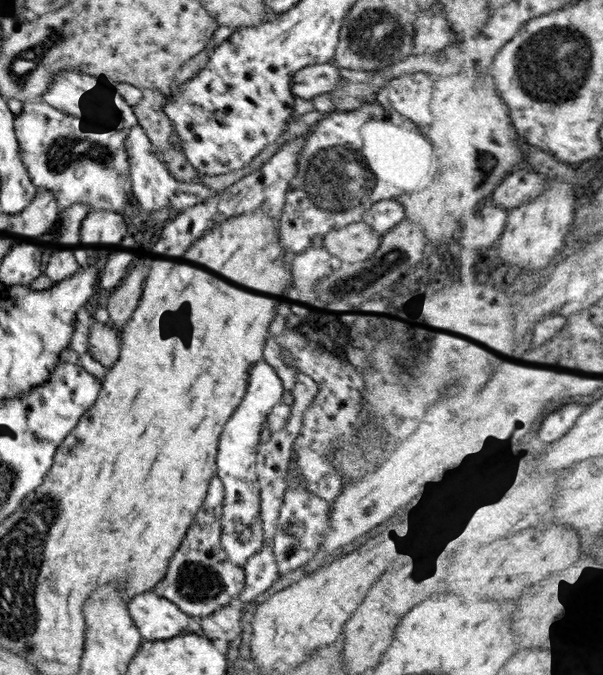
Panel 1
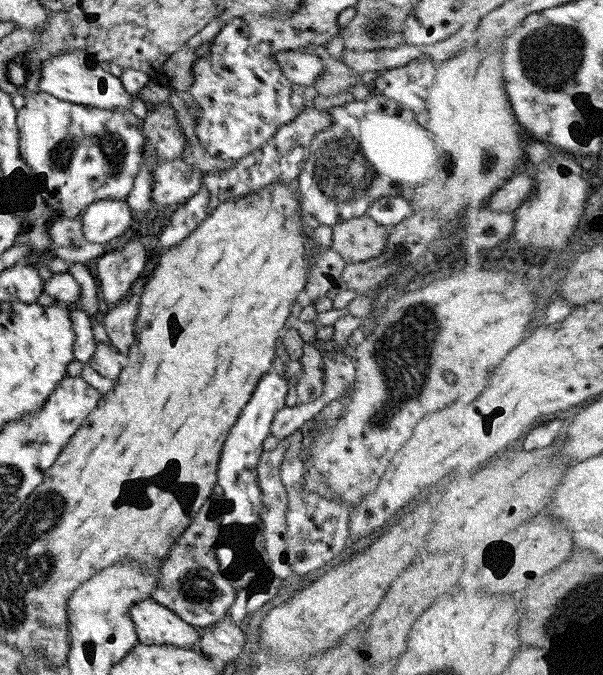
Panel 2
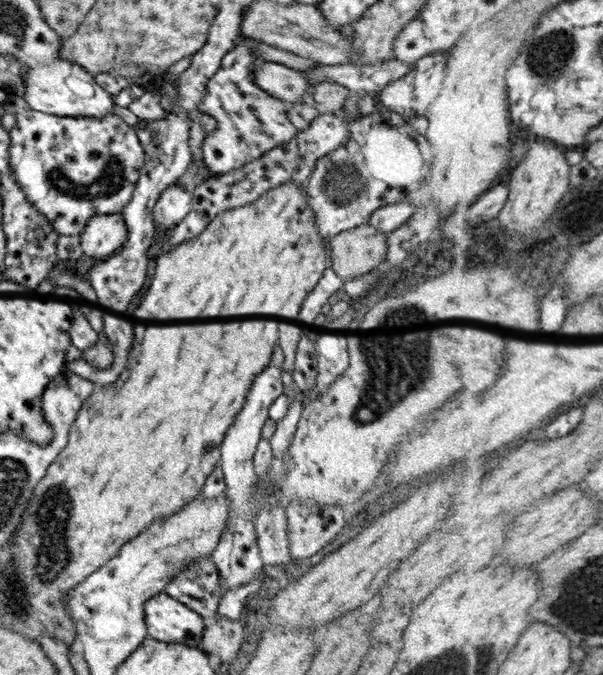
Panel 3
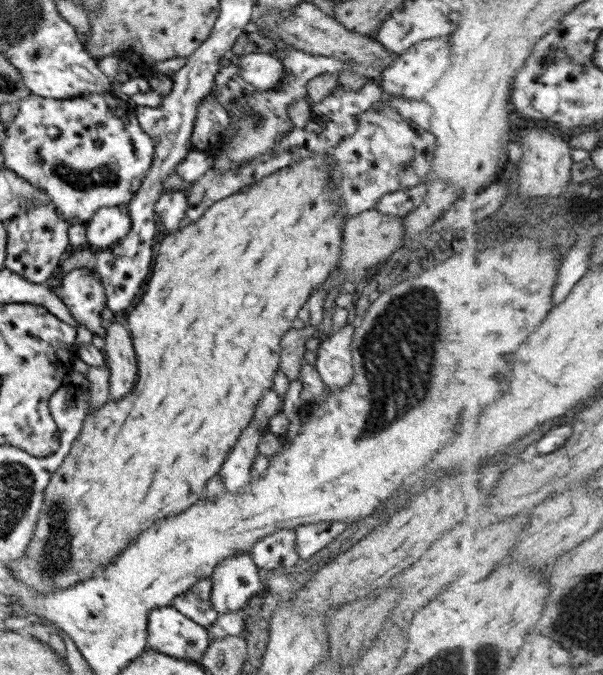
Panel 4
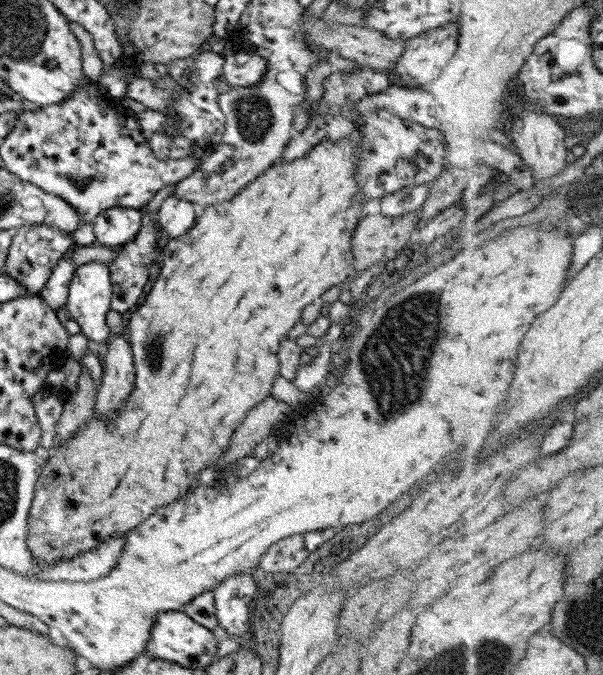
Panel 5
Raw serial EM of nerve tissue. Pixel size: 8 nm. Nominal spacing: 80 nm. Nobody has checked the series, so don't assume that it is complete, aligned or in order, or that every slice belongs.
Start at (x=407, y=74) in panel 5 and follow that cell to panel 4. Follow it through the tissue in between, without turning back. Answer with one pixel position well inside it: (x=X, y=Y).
(x=421, y=66)

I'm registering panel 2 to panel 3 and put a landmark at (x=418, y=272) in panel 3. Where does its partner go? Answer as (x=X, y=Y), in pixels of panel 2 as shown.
(x=429, y=265)

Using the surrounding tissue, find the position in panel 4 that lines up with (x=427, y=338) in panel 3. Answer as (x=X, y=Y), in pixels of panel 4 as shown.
(x=433, y=356)

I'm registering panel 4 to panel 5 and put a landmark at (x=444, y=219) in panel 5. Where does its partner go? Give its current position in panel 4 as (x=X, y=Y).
(x=443, y=218)

